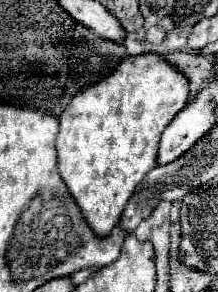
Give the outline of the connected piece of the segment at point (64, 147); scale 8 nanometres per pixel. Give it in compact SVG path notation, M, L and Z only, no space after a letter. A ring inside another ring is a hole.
M146 53L138 57L128 57L116 67L112 75L92 85L90 89L74 95L70 105L62 111L60 131L56 135L58 171L72 199L78 203L82 217L88 221L94 233L98 233L98 237L106 237L120 223L122 211L130 195L134 193L134 187L156 165L158 141L162 131L186 103L188 79L174 67L170 67L160 55Z

